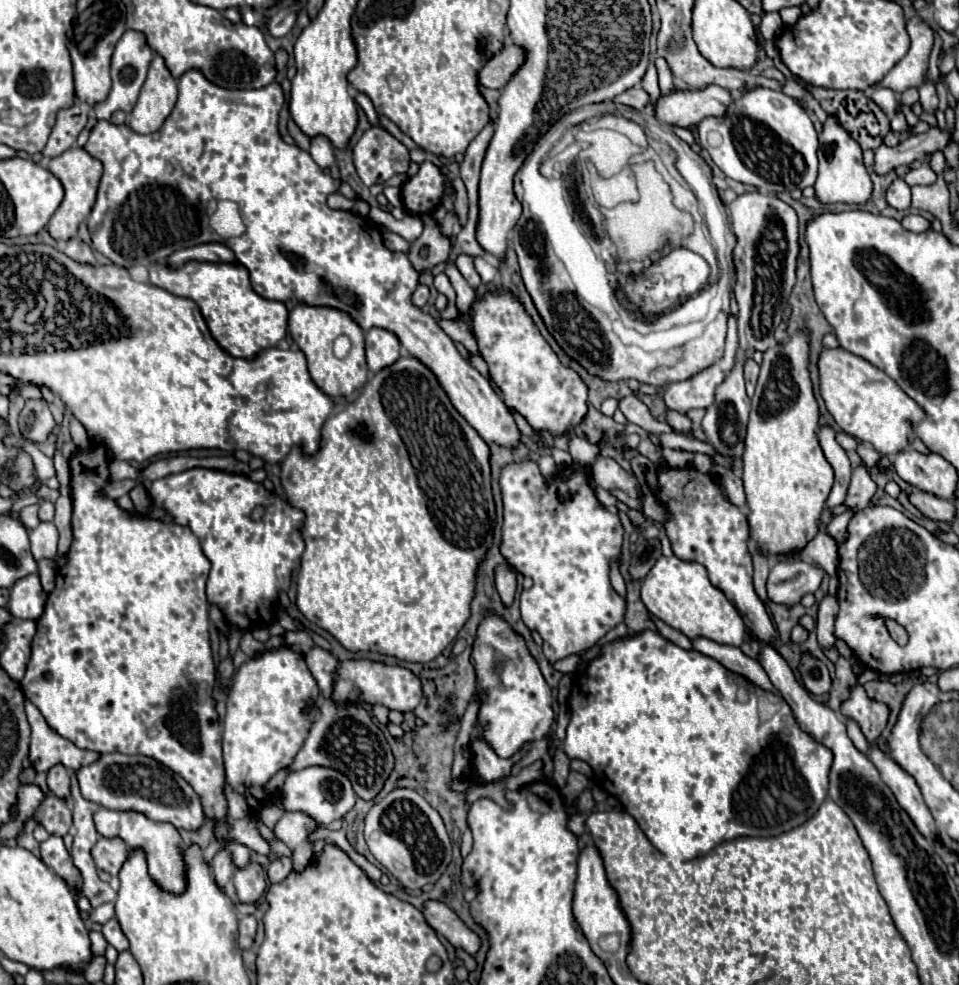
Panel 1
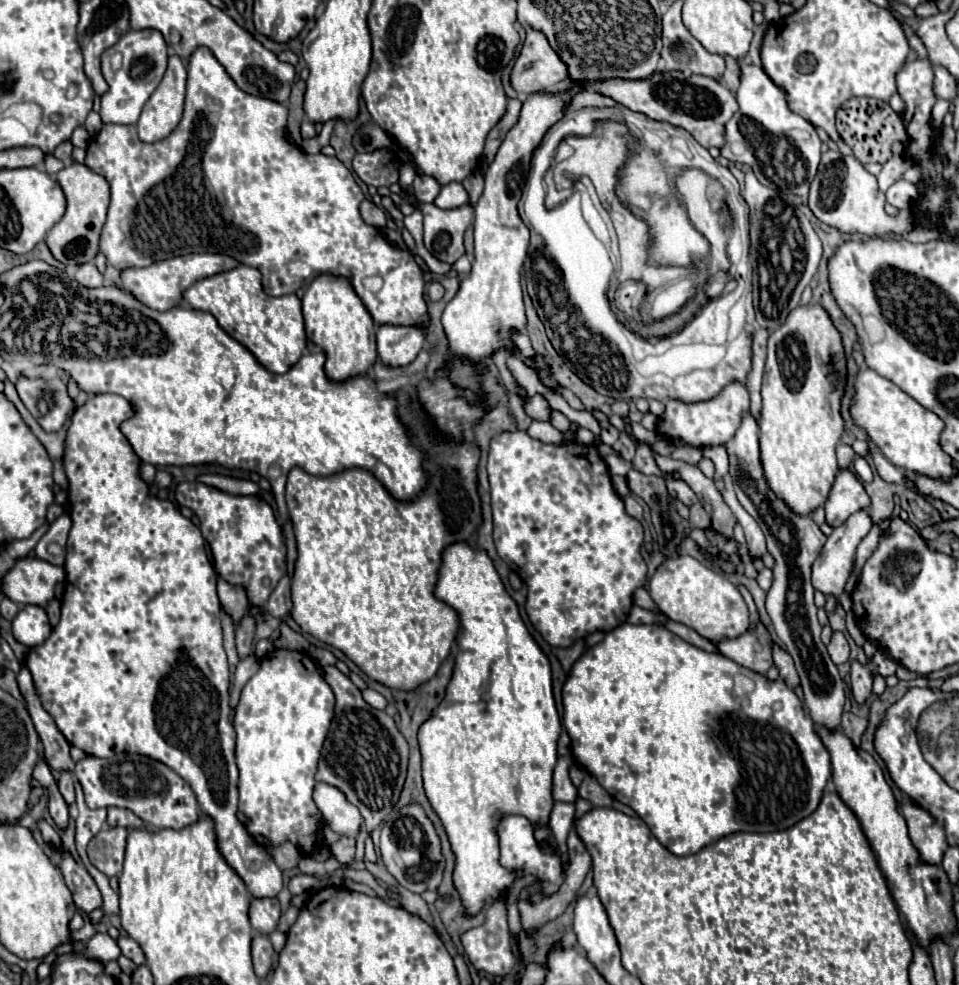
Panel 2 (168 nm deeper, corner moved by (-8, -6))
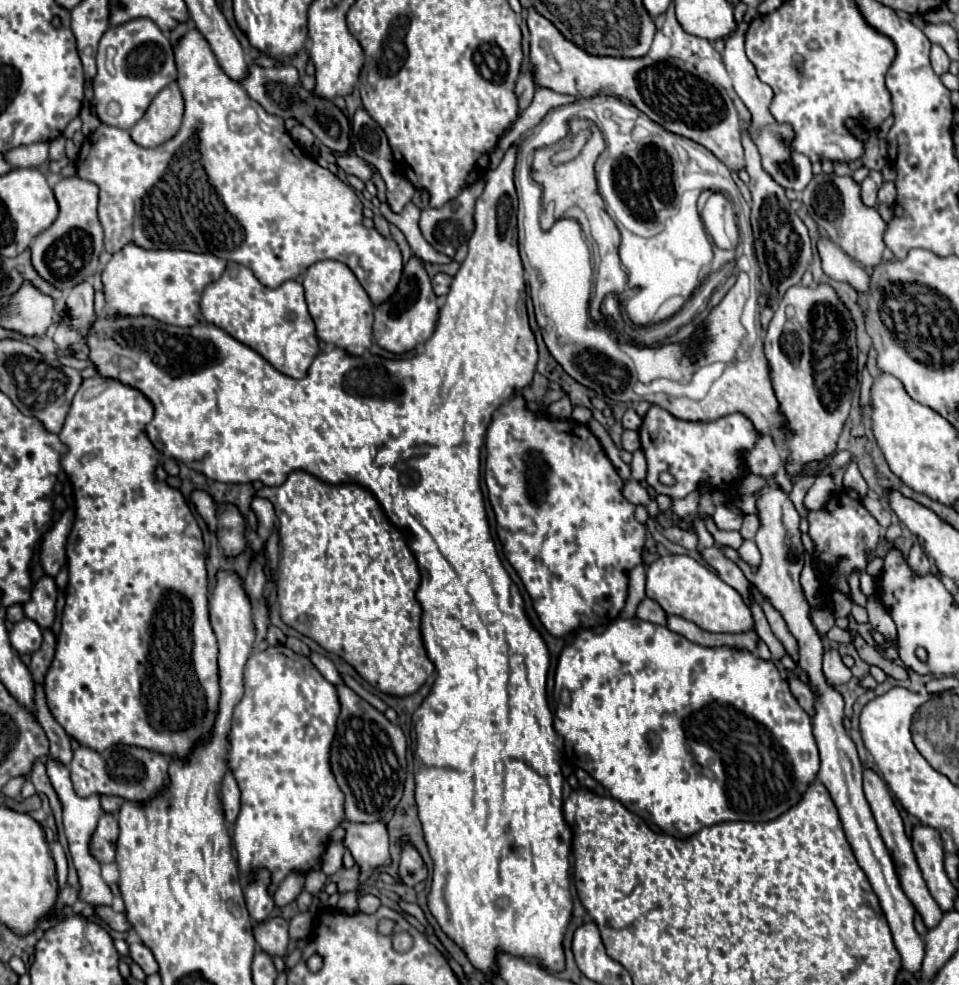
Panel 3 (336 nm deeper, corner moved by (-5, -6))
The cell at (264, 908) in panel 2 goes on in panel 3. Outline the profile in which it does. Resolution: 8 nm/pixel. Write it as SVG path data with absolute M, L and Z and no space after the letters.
M277 916L277 918L269 918L261 924L257 924L253 928L253 936L257 940L257 944L261 946L263 952L267 952L269 956L287 956L287 946L289 946L289 924Z

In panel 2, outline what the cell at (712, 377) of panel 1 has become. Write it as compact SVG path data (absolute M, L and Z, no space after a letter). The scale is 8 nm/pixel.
M734 380L732 384L726 384L712 400L696 404L684 404L682 400L668 400L666 412L658 418L656 430L670 440L684 440L694 446L720 446L732 438L734 430L740 424L740 414L748 410L748 406L750 406L748 390L744 388L742 382Z

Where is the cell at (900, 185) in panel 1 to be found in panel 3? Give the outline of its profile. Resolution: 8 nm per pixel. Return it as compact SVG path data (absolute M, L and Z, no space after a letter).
M885 182L885 184L879 188L879 202L891 206L891 204L895 202L895 196L897 196L897 192L895 192L895 184L893 184L893 182Z

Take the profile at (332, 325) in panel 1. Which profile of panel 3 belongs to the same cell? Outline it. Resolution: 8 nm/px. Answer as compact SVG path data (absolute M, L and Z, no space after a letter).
M337 260L315 262L307 268L303 288L309 312L317 326L317 336L353 356L361 356L373 340L373 302L351 268Z

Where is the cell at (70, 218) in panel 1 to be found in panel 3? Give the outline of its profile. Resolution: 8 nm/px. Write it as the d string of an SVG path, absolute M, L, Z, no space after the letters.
M61 178L53 188L59 204L57 220L41 232L31 244L31 264L37 274L51 282L55 288L69 290L99 272L99 254L103 252L103 226L97 218L99 188L93 182L73 178Z

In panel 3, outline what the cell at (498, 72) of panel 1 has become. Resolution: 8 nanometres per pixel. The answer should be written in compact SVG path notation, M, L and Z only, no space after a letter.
M529 8L527 26L531 32L531 64L535 66L537 86L575 98L609 94L627 100L665 130L705 146L731 172L745 170L737 110L729 94L709 74L673 58L653 60L651 56L639 56L625 60L615 56L593 56L585 52L585 48L577 48L577 44L565 40L565 36L561 36L561 32L535 8Z

